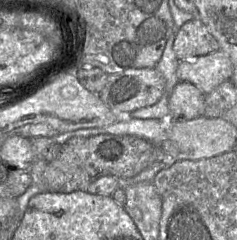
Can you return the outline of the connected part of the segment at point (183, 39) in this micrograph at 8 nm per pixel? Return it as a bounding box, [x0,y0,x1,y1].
[173,18,219,62]

